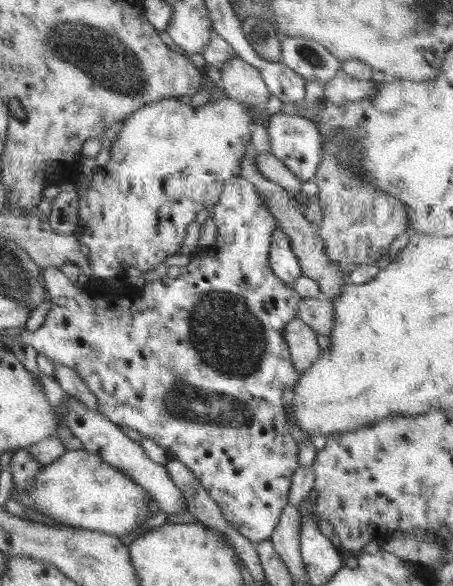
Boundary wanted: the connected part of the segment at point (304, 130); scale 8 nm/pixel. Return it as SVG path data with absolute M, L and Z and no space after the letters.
M279 112L268 118L266 130L270 137L271 153L281 160L284 166L300 179L301 183L313 179L323 158L322 140L314 121L310 117Z

